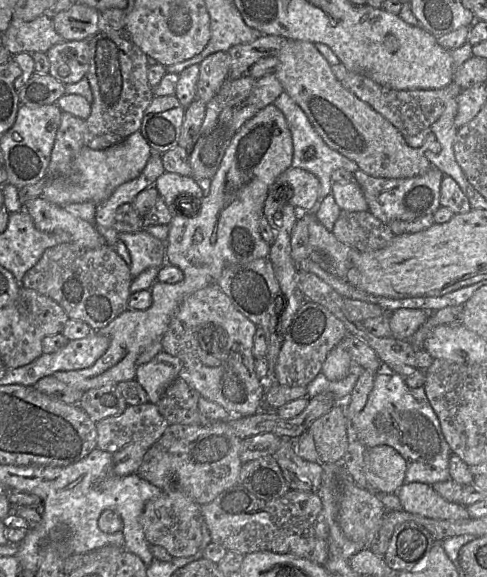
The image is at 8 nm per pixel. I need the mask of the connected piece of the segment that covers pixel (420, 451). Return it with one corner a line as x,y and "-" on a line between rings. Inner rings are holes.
383,363
375,373
373,387
364,408
349,422
350,440
356,437
367,448
379,445
394,448
406,461
404,483
419,482
433,485
450,480
449,458
452,451
423,386
408,387
402,376
394,373
-
380,422
383,422
386,428
-
377,426
380,432
377,431

